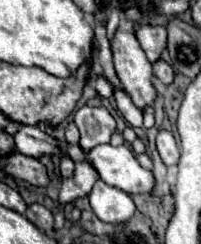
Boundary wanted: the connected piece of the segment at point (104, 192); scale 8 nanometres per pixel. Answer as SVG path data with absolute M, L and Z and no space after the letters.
M96 181L88 199L90 199L92 211L104 223L126 223L136 211L136 205L128 193L124 193L122 189L110 187L104 181Z

